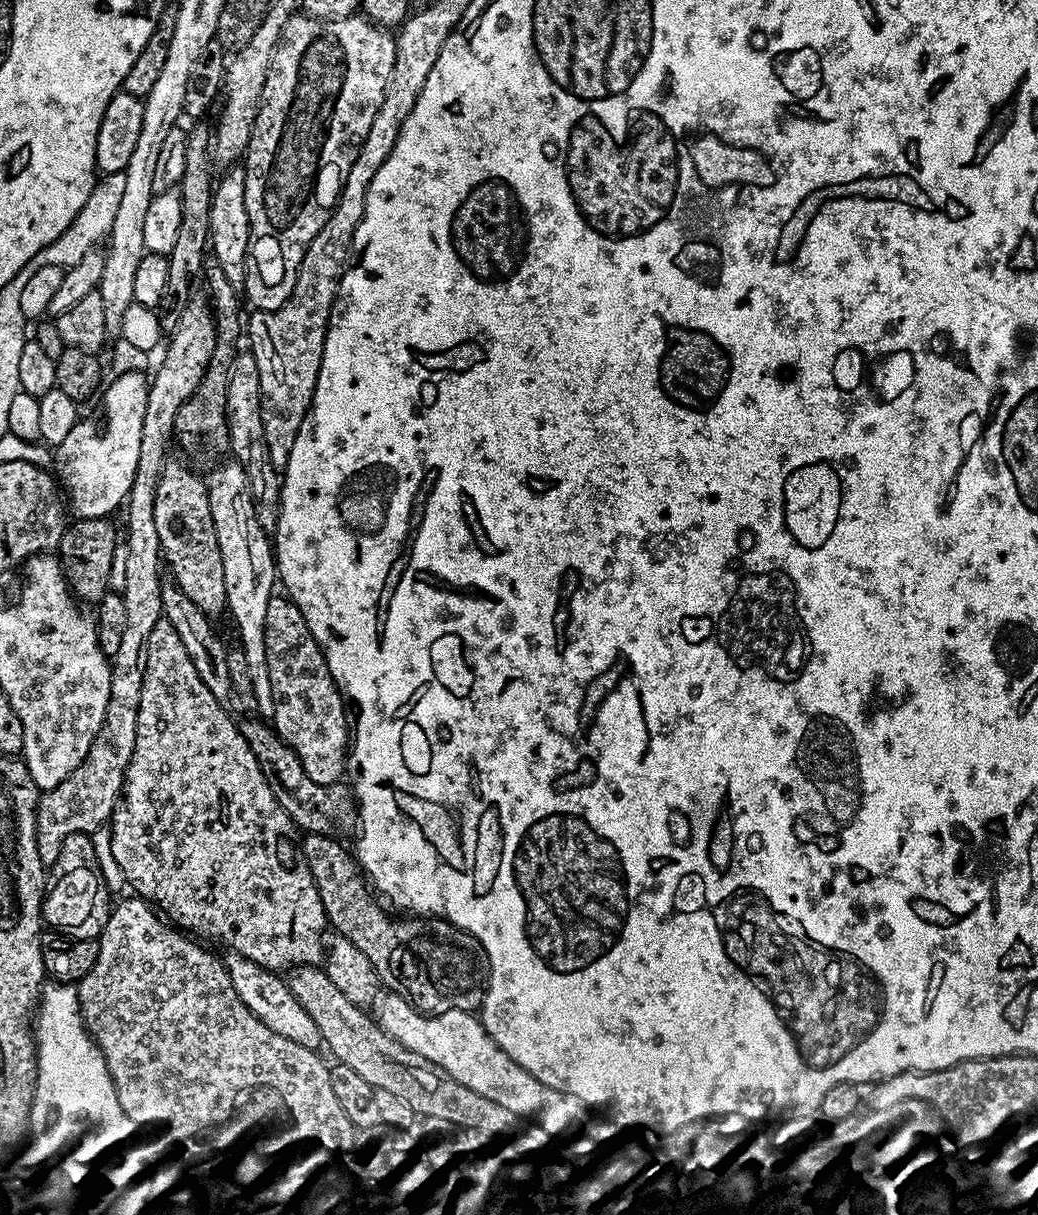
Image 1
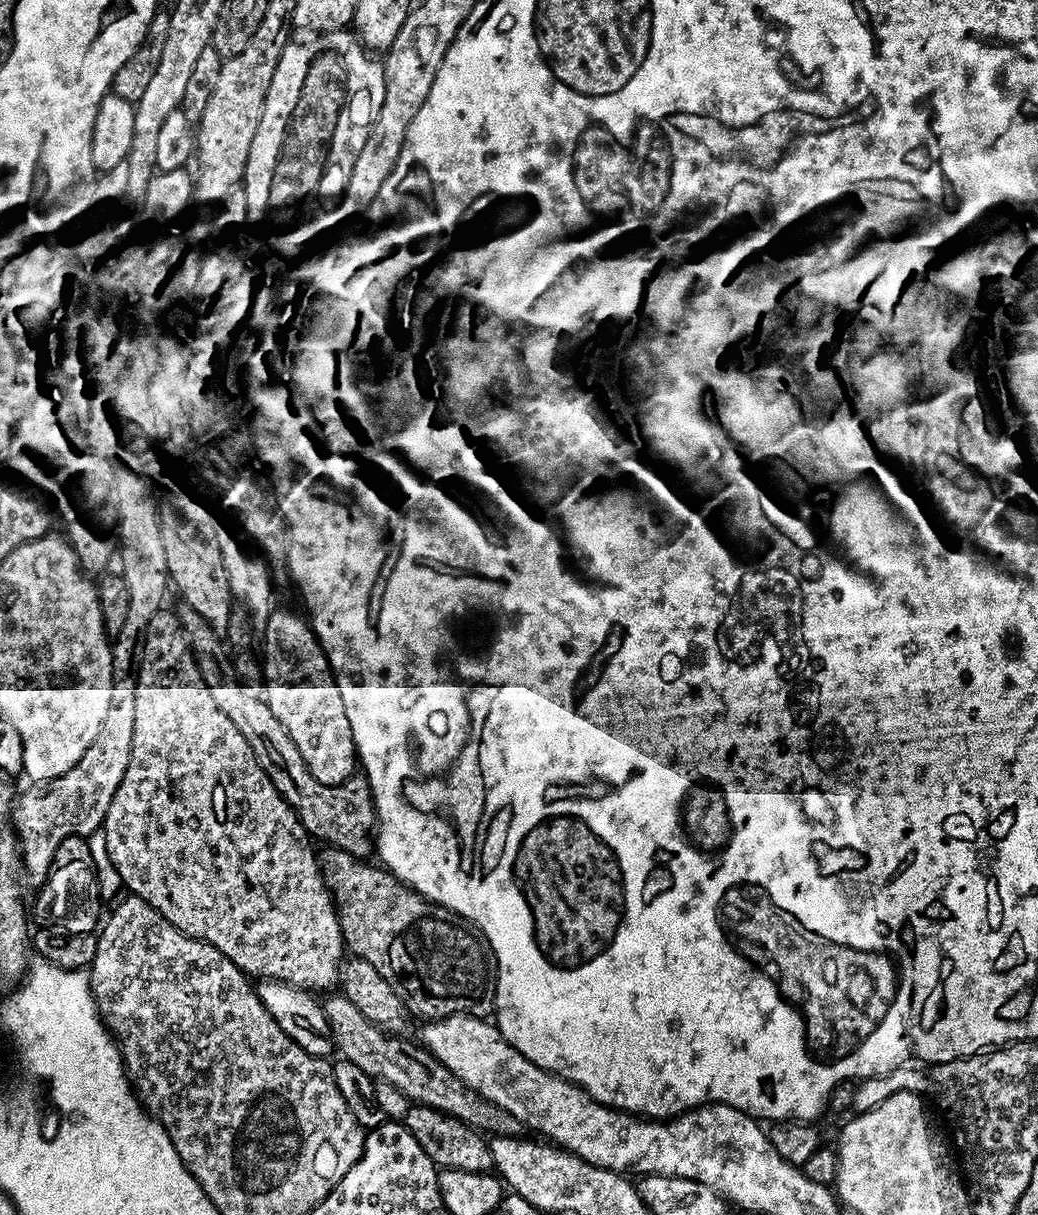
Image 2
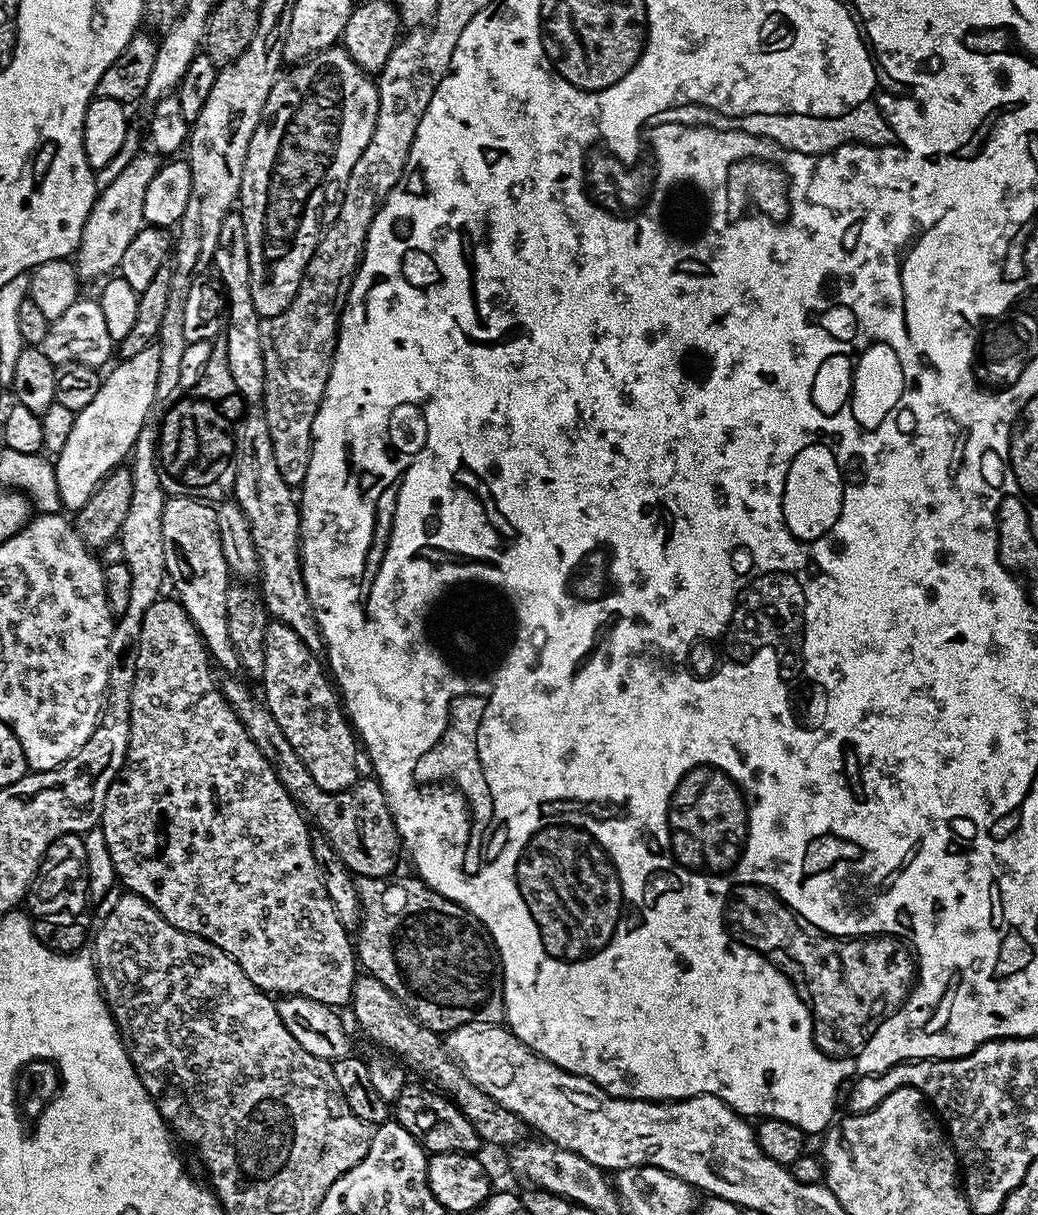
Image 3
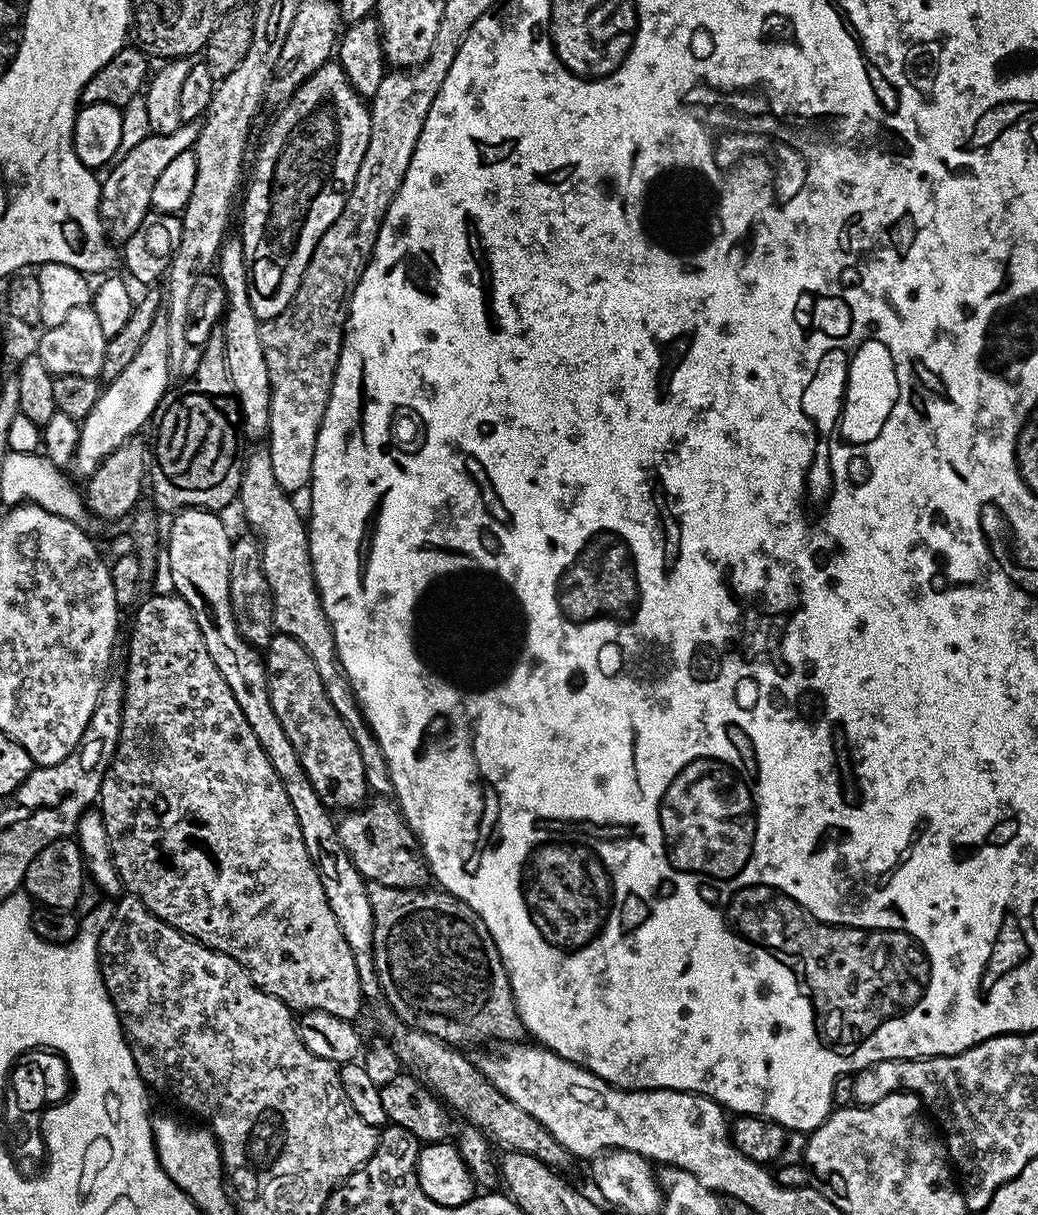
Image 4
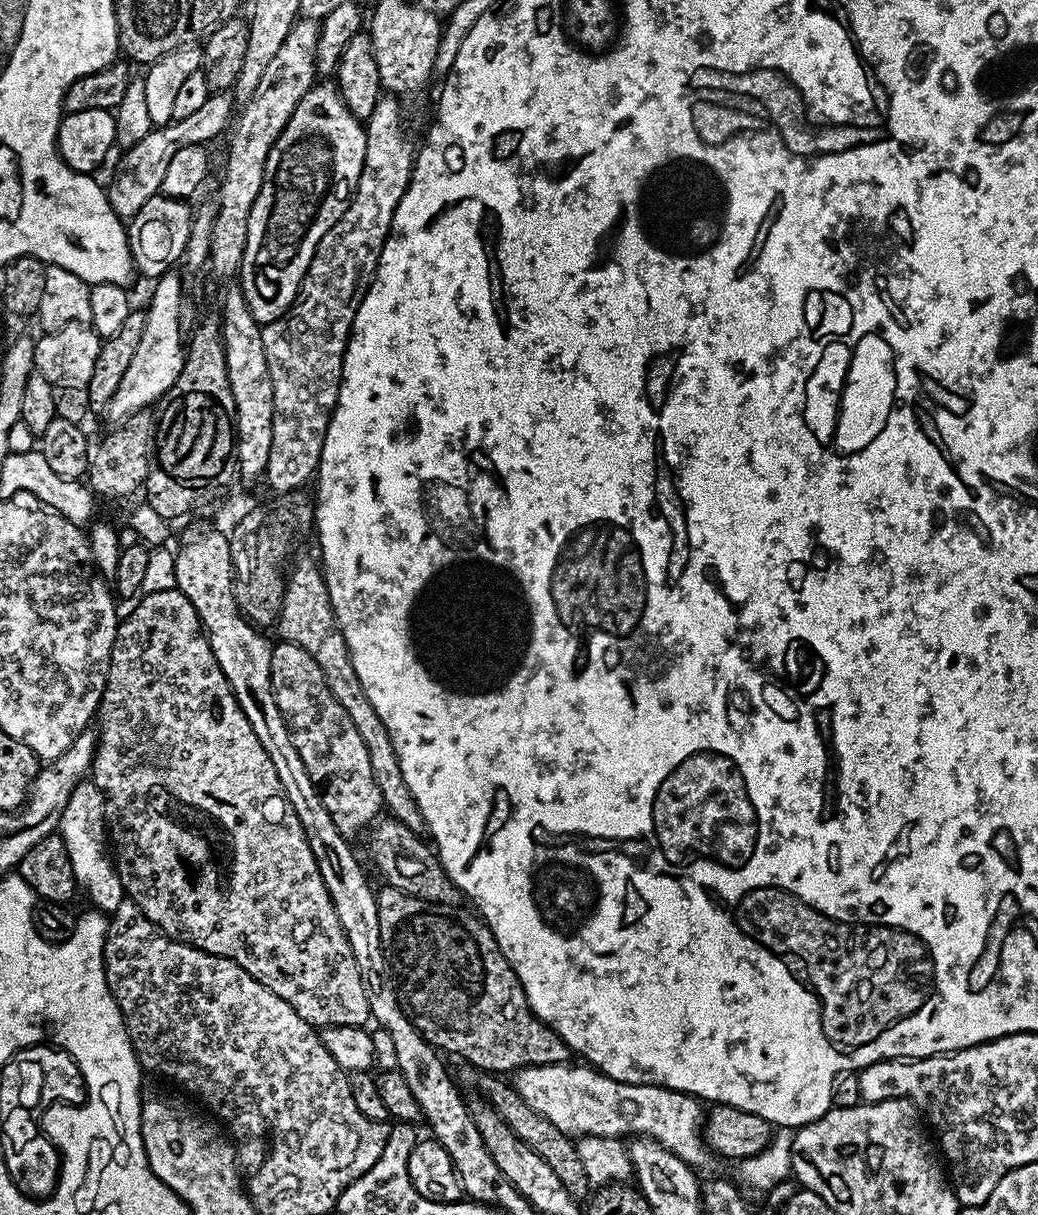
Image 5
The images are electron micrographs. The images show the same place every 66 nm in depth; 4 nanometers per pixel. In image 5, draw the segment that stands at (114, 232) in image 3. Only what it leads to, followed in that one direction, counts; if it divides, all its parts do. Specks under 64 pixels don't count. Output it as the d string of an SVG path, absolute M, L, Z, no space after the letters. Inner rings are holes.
M212 94L209 95L208 101L196 113L190 114L190 118L184 118L153 129L139 142L127 149L124 167L117 172L110 186L107 185L106 188L108 201L117 216L124 220L129 220L136 216L143 203L161 191L165 168L172 156L184 146L190 144L203 145L207 142L206 140L214 139L225 125L225 128L229 125L233 116L234 108L232 112L231 98Z

